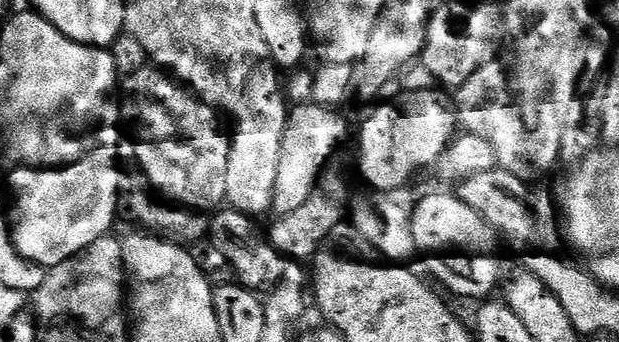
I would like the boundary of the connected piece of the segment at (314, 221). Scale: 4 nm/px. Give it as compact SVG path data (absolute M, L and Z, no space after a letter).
M328 168L324 172L316 183L315 190L309 195L309 199L305 199L305 203L301 203L301 207L297 207L297 211L293 211L293 215L275 217L272 220L269 240L284 259L303 263L306 262L306 257L307 260L314 258L325 243L325 239L329 239L329 231L333 231L333 227L344 224L349 213L347 181L343 178L342 171L335 168Z

